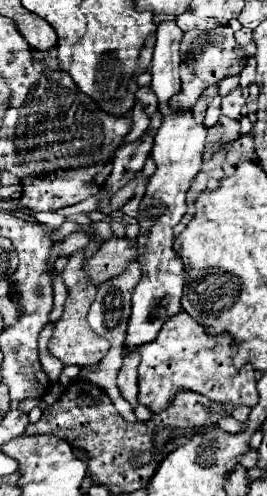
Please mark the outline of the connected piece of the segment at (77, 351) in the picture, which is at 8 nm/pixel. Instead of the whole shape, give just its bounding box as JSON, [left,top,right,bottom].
[47,250,109,366]

